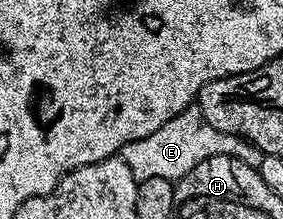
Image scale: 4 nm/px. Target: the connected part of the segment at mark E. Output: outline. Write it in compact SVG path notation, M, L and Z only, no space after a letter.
M191 106L164 122L164 126L156 130L156 134L148 134L148 138L125 144L120 159L128 166L128 170L132 170L137 181L144 178L168 178L177 182L183 180L196 166L200 166L200 162L210 156L234 156L240 162L258 169L263 155L255 144L232 134L224 134L206 124L202 120L201 111L196 106Z

